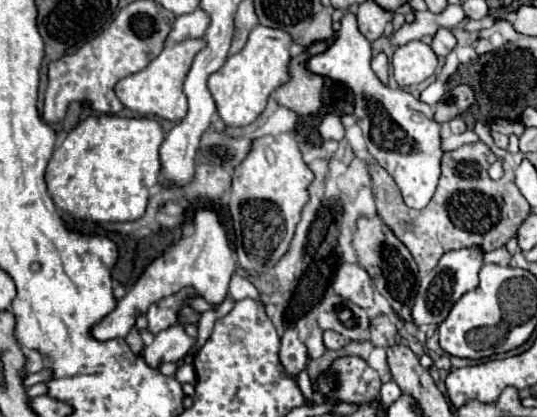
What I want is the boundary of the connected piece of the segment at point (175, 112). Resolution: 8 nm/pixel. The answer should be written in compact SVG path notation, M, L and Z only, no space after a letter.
M186 39L182 43L168 43L162 53L142 71L128 75L124 79L120 79L116 83L116 95L118 99L124 103L124 107L142 113L142 115L156 115L168 121L180 121L184 119L186 111L188 111L188 103L186 103L186 95L182 91L186 73L196 57L198 51L202 51L206 45L204 39Z

